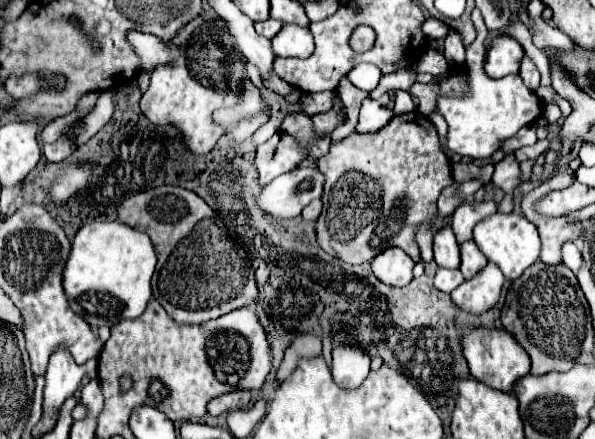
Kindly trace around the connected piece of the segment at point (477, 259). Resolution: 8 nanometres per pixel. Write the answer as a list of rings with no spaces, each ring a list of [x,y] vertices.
[[[473,240],[463,242],[461,244],[461,268],[459,270],[463,272],[465,280],[471,280],[485,266],[487,266],[487,258],[485,258],[485,254],[481,254],[481,250],[477,248],[477,244]]]

